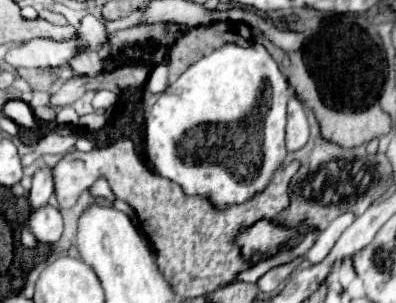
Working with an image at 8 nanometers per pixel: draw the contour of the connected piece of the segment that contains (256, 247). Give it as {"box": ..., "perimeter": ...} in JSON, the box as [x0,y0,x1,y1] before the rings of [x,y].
{"box":[234,218,306,262],"perimeter":[[[260,218],[258,222],[240,228],[234,242],[240,248],[240,256],[246,262],[252,260],[252,254],[258,254],[260,258],[268,260],[296,248],[304,234],[306,234],[304,222],[292,228],[270,218]]]}

